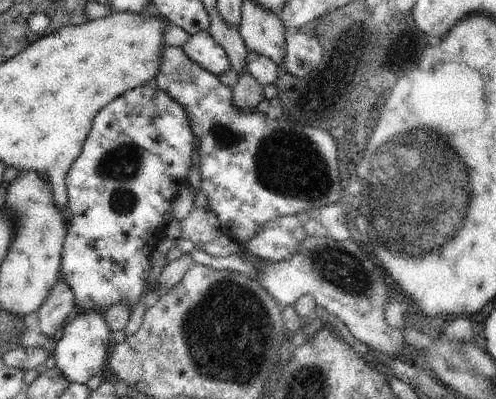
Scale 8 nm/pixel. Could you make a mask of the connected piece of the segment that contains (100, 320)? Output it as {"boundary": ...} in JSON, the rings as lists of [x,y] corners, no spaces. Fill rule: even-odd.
{"boundary":[[[92,309],[84,311],[65,325],[57,336],[58,341],[54,352],[56,367],[72,383],[86,383],[92,376],[101,372],[100,368],[107,359],[113,345],[111,328],[108,324],[105,312]]]}

